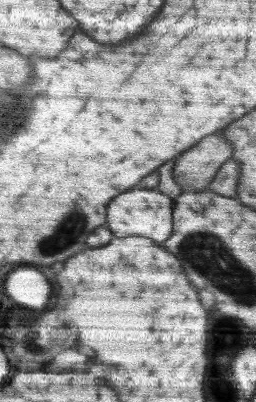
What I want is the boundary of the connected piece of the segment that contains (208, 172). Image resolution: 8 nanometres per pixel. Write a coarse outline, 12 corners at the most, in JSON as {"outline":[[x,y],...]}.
{"outline":[[222,131],[176,159],[184,190],[208,190],[232,150]]}

